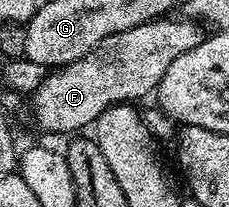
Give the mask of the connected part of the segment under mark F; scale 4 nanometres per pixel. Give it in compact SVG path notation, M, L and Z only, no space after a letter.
M159 18L150 20L147 24L140 26L132 26L132 30L120 30L120 34L112 34L108 38L104 38L97 46L92 48L88 54L84 54L84 58L80 58L71 64L65 64L63 68L51 71L44 78L44 82L40 82L40 86L29 97L30 112L34 115L34 124L42 132L74 132L70 134L78 134L81 128L89 129L91 125L97 121L100 114L104 114L106 110L113 104L125 104L127 102L138 102L141 96L146 96L157 89L158 83L164 78L164 74L168 70L168 66L172 66L172 62L176 62L176 58L180 58L180 54L188 54L188 50L196 50L196 46L200 46L200 42L206 39L208 32L199 21L189 18L179 18L180 20L170 20L174 18Z

